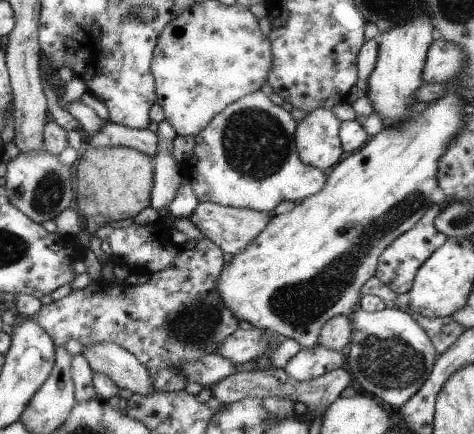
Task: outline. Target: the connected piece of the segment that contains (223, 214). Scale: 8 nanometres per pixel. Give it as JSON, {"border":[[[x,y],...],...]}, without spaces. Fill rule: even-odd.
{"border":[[[199,202],[190,220],[206,238],[212,239],[216,246],[223,247],[223,252],[236,256],[254,242],[254,239],[270,224],[272,217],[266,212],[252,209],[227,207],[213,202]]]}

